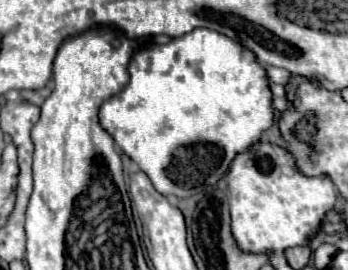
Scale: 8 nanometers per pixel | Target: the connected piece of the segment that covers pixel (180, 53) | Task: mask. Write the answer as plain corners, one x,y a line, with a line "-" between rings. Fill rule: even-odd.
199,27
165,45
155,43
141,47
129,63
127,87
101,105
99,121
119,149
151,179
159,193
171,193
185,199
215,187
233,157
243,149
249,149
259,141
261,133
271,127
271,97
265,71
249,49
217,31

